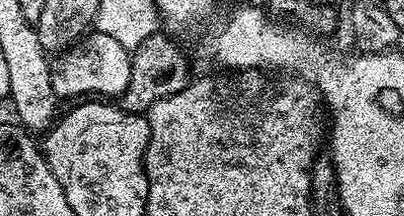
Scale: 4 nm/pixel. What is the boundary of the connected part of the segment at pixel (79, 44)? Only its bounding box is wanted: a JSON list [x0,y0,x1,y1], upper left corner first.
[50,31,132,99]

